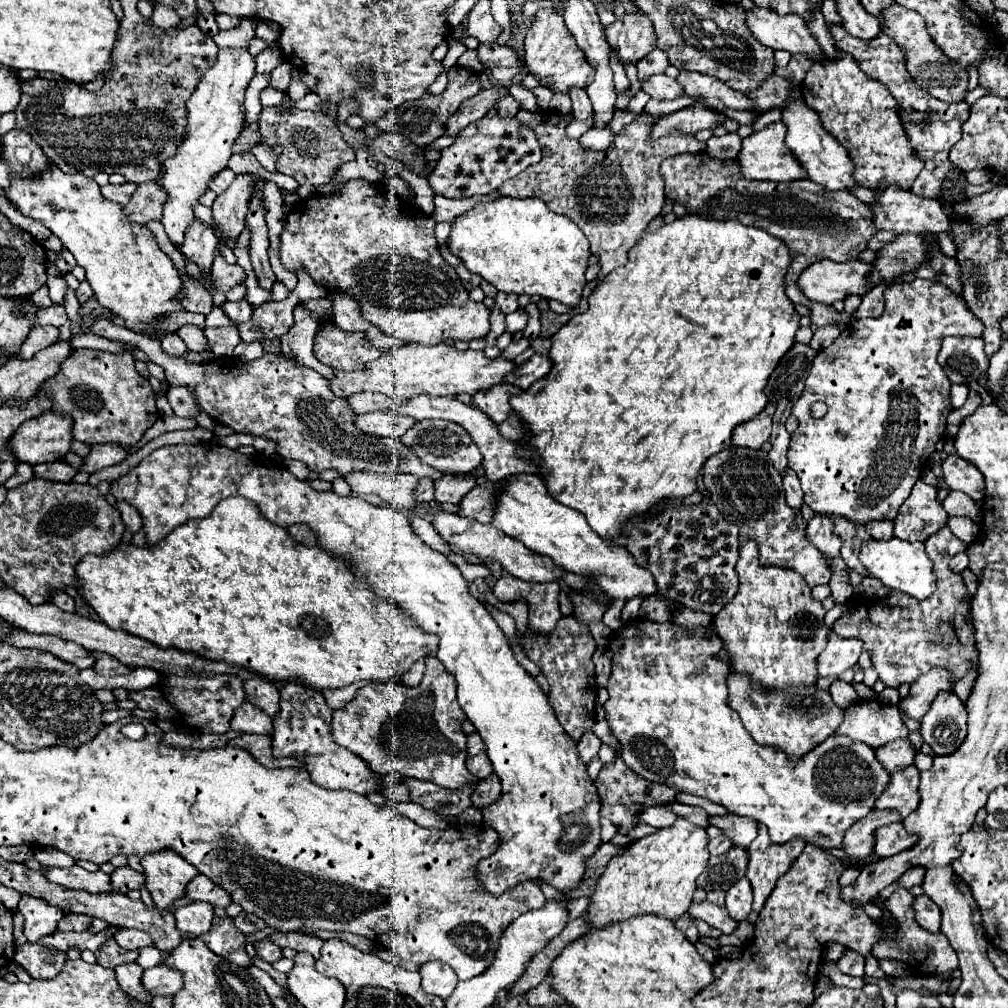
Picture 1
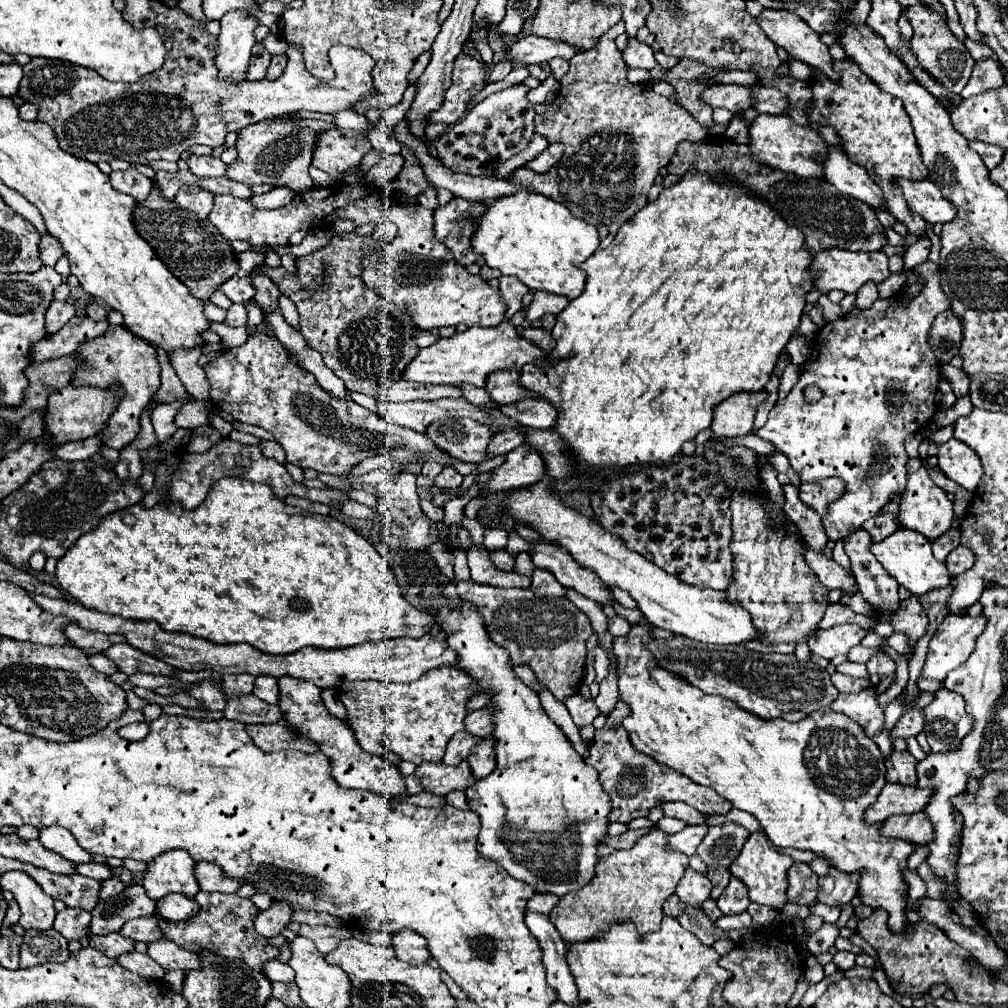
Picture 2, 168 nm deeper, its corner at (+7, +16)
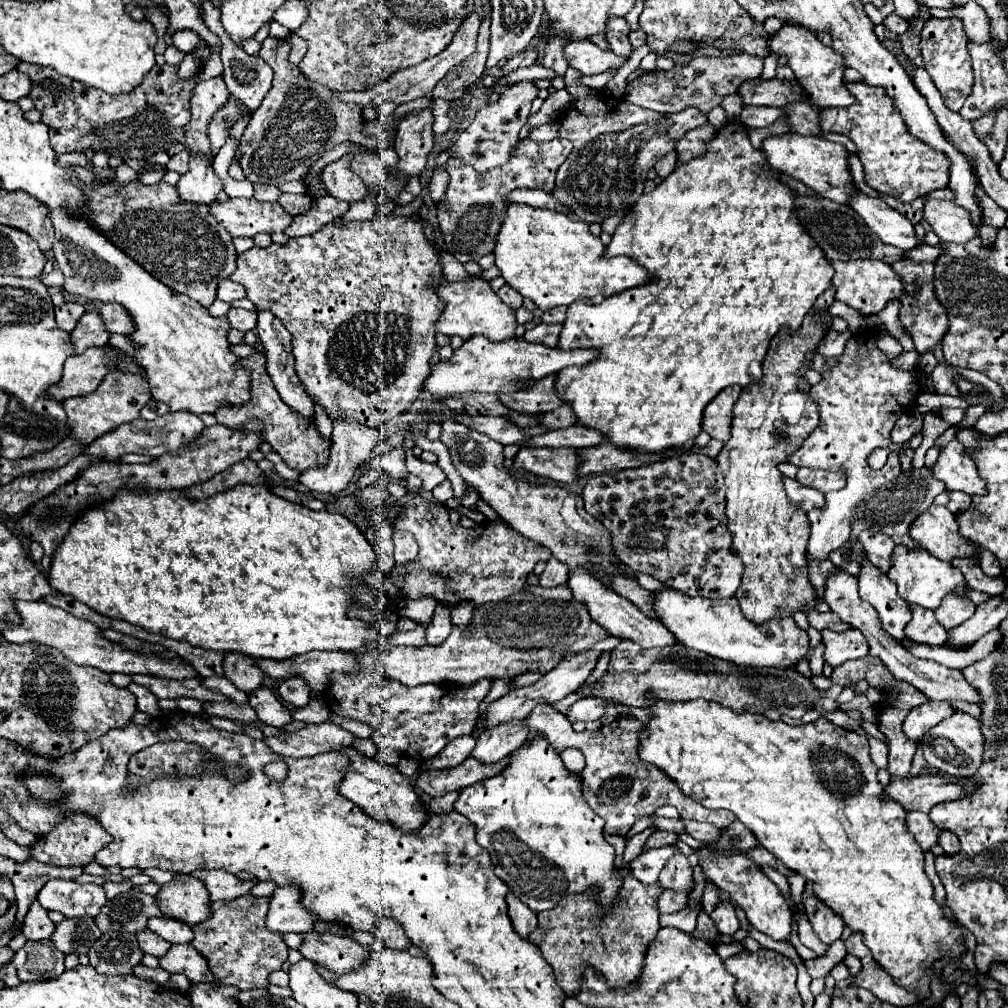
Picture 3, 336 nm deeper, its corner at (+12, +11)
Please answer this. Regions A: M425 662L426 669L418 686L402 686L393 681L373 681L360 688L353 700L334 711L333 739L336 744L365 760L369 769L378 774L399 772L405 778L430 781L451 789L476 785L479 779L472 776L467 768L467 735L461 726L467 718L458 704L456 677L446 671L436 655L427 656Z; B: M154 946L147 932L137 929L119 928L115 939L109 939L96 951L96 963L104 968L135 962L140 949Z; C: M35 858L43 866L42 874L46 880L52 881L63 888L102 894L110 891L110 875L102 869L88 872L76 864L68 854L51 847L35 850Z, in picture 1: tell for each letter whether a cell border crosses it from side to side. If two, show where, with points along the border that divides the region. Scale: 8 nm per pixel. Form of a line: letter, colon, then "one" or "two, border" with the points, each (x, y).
A: one
B: two, border (115, 939), (125, 949), (138, 951)
C: two, border (76, 864), (68, 867), (43, 867)

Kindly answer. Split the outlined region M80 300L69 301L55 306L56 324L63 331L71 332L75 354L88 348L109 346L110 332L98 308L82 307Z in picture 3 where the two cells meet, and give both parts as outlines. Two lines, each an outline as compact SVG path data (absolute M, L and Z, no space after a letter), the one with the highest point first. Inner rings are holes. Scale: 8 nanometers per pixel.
M80 300L69 301L55 306L55 319L56 324L59 325L60 329L66 332L74 331L76 324L79 324L80 317L83 316L84 312L87 312L88 307L82 307Z
M88 308L79 319L79 324L71 332L75 354L81 354L88 348L109 346L110 332L104 326L104 320L98 308Z

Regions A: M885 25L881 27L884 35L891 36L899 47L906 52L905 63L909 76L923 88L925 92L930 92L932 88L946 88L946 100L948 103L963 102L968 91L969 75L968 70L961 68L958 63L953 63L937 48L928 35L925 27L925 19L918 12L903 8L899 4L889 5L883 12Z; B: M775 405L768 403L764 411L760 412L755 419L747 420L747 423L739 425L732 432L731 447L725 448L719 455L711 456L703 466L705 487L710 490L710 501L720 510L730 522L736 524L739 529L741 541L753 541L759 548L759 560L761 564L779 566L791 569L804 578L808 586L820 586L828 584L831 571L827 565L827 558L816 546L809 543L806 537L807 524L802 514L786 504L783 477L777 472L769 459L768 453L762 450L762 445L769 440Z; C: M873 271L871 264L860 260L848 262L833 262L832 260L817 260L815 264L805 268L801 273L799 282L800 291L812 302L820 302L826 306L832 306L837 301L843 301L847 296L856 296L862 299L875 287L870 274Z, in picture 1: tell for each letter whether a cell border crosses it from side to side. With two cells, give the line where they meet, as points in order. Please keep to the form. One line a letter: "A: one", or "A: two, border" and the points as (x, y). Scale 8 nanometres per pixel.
A: one
B: two, border (731, 445), (746, 447), (761, 449)
C: one

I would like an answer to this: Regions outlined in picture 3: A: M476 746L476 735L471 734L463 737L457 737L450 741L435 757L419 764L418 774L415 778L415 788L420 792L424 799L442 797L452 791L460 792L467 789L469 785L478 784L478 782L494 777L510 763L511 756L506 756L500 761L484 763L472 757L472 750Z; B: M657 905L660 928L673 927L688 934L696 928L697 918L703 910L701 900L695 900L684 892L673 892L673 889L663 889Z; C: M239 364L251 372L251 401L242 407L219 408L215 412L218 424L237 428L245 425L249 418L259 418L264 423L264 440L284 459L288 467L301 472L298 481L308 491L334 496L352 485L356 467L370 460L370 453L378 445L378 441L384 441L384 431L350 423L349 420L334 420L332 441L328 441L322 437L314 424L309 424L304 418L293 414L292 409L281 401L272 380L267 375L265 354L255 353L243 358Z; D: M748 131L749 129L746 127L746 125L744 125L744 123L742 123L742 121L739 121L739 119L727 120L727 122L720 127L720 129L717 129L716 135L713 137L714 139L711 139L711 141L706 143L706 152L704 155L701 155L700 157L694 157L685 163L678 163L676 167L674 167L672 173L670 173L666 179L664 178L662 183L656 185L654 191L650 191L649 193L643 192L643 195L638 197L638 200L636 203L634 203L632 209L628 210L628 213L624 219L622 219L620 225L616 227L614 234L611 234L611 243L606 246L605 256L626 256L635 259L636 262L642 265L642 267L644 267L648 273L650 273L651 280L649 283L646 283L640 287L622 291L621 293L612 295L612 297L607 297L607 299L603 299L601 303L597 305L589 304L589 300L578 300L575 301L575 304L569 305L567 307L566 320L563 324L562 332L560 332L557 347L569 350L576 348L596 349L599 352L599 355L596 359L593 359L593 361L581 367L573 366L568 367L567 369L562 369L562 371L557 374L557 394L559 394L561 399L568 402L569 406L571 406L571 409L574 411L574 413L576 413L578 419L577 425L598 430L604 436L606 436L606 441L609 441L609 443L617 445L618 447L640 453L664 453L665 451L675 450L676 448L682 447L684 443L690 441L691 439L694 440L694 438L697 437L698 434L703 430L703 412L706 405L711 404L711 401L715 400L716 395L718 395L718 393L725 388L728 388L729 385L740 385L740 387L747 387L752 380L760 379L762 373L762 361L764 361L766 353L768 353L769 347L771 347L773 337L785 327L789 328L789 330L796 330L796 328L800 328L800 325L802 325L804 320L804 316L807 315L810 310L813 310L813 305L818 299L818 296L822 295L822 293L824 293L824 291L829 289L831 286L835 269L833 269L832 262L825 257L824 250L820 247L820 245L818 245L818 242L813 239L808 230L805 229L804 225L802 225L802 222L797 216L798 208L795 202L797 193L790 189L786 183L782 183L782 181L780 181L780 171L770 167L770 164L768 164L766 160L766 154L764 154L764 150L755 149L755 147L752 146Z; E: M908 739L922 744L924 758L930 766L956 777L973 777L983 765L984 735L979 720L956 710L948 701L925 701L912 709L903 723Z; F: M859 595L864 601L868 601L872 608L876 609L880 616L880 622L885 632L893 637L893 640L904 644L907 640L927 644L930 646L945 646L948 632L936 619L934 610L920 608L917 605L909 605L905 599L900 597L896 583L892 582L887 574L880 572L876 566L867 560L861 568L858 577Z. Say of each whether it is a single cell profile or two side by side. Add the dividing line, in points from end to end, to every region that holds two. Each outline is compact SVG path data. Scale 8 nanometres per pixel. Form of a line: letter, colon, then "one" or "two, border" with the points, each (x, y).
A: two, border (471, 756), (449, 768), (425, 769), (418, 773)
B: two, border (687, 894), (682, 908), (675, 912), (660, 914)
C: two, border (331, 441), (325, 464), (316, 469), (303, 470), (301, 472)
D: one
E: two, border (957, 710), (933, 726), (919, 742)
F: two, border (910, 605), (911, 618), (905, 630), (907, 639)

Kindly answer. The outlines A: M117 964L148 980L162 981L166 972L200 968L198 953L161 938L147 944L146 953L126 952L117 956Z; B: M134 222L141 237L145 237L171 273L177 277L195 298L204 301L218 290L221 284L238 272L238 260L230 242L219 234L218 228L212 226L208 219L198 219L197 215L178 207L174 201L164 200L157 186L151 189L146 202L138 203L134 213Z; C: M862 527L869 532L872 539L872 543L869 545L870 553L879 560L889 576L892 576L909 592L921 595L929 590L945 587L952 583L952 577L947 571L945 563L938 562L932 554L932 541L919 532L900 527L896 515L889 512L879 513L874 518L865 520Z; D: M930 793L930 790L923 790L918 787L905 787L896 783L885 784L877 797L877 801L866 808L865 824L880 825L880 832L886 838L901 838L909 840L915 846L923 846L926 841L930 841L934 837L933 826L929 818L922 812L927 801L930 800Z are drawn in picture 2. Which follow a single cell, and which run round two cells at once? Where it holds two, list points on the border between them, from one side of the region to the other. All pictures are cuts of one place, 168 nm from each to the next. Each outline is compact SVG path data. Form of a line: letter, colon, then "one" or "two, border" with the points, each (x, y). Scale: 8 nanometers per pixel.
A: two, border (146, 953), (155, 962), (165, 972)
B: one
C: two, border (899, 527), (883, 539), (872, 542)
D: two, border (921, 812), (890, 815), (880, 825)

